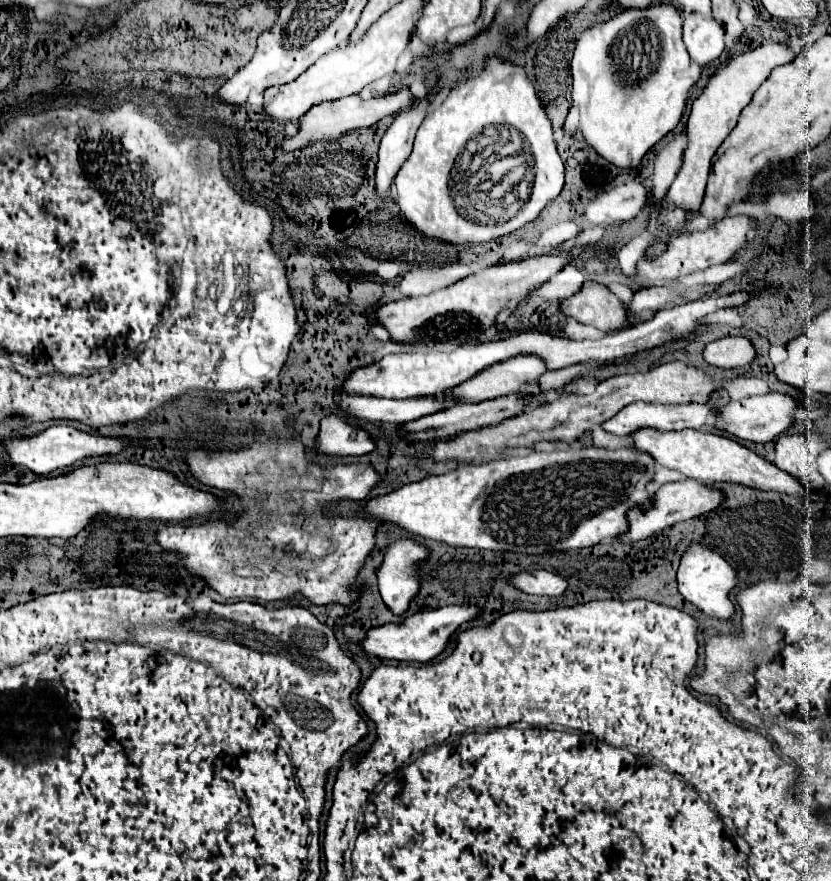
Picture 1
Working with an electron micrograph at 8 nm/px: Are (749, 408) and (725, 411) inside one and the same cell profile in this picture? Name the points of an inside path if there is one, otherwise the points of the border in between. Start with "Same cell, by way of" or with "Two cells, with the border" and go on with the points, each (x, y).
Same cell, by way of (737, 414)

